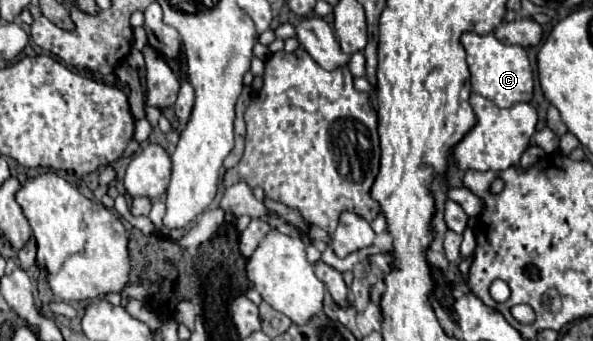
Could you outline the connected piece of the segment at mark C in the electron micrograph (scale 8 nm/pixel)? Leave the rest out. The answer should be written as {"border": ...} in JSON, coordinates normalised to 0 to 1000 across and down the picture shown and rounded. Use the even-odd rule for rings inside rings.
{"border":[[[784,97],[777,126],[788,150],[788,191],[794,208],[794,255],[801,273],[821,284],[841,314],[865,314],[872,302],[889,302],[899,284],[899,196],[892,185],[889,150],[879,132],[848,132],[831,97],[804,103]]]}

